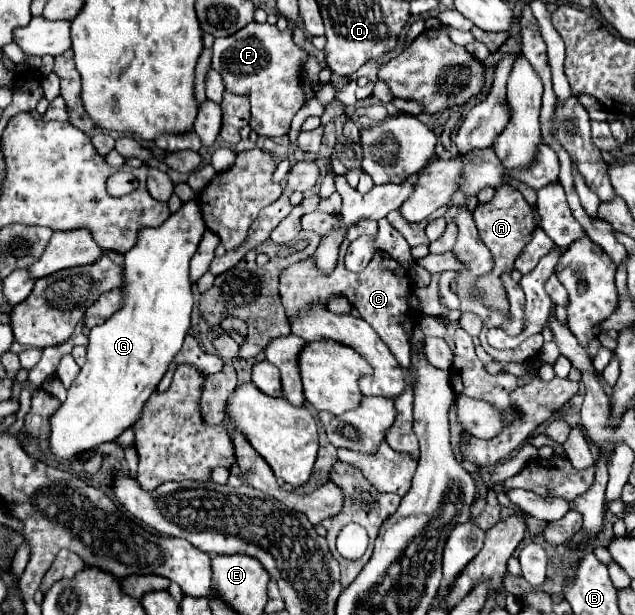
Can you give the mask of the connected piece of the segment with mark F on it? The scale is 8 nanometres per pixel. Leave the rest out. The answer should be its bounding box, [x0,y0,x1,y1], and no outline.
[212,23,306,137]

